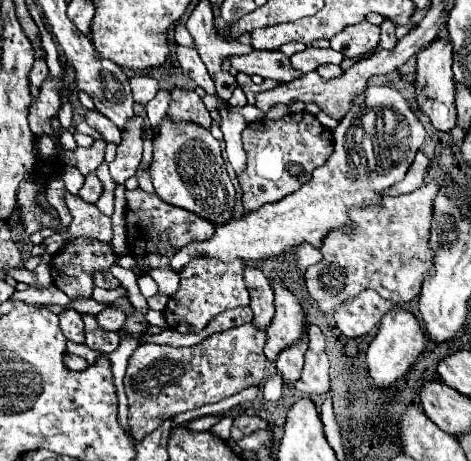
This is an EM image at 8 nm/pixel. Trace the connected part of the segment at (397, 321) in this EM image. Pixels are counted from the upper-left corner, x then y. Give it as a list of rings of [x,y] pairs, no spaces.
[[[392,308],[392,312],[388,312],[388,316],[384,316],[384,320],[380,322],[378,334],[372,340],[368,354],[366,354],[370,388],[374,388],[374,390],[392,388],[392,384],[408,372],[408,368],[412,366],[416,356],[420,356],[424,352],[424,346],[426,346],[426,338],[422,334],[422,328],[420,328],[416,316],[406,312],[404,308]]]

